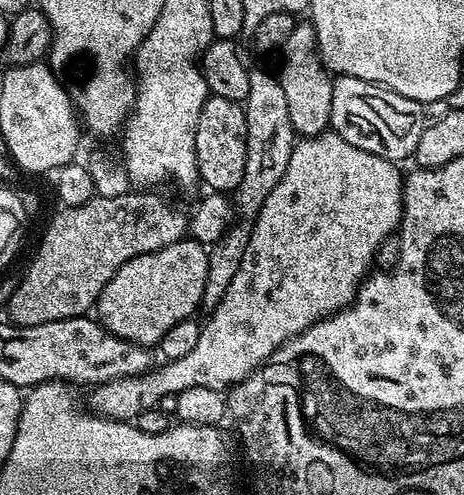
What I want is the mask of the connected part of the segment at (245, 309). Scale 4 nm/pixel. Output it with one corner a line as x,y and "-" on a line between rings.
326,130
320,132
318,136
301,138
293,145
293,153
290,161
287,162
286,172
283,174
279,183
274,186
255,221
252,231
249,233
249,241
246,242
245,251
240,253
239,260
241,265
233,272
233,277
229,280
229,285
225,288
225,297
217,304
217,309
209,316
209,321
201,324
201,333
199,342
195,342
195,350
191,354
186,354
184,358
177,358
171,361
161,363
162,365
150,368
142,375
124,376
121,379
109,380
105,384
96,385
91,396
91,405
100,416
108,416
113,420
123,420
126,422
135,420
139,413
144,409
158,407
161,400
168,394
179,394
185,389
191,389
195,386
207,386
216,392
225,392
238,384
253,372
262,367
264,360
269,360
280,349
285,341
290,340
292,336
297,336
303,330
307,330
317,321
325,319
326,316
332,316
334,312
340,312
343,308
348,308
350,304
357,299
357,289
361,287
367,273
374,267
373,255
381,248
381,243
389,235
396,233
401,227
401,218
403,215
403,172
400,172
398,165
392,160
386,160
383,156
376,156
367,150
359,150
359,146
351,146
351,142
344,140
339,133

